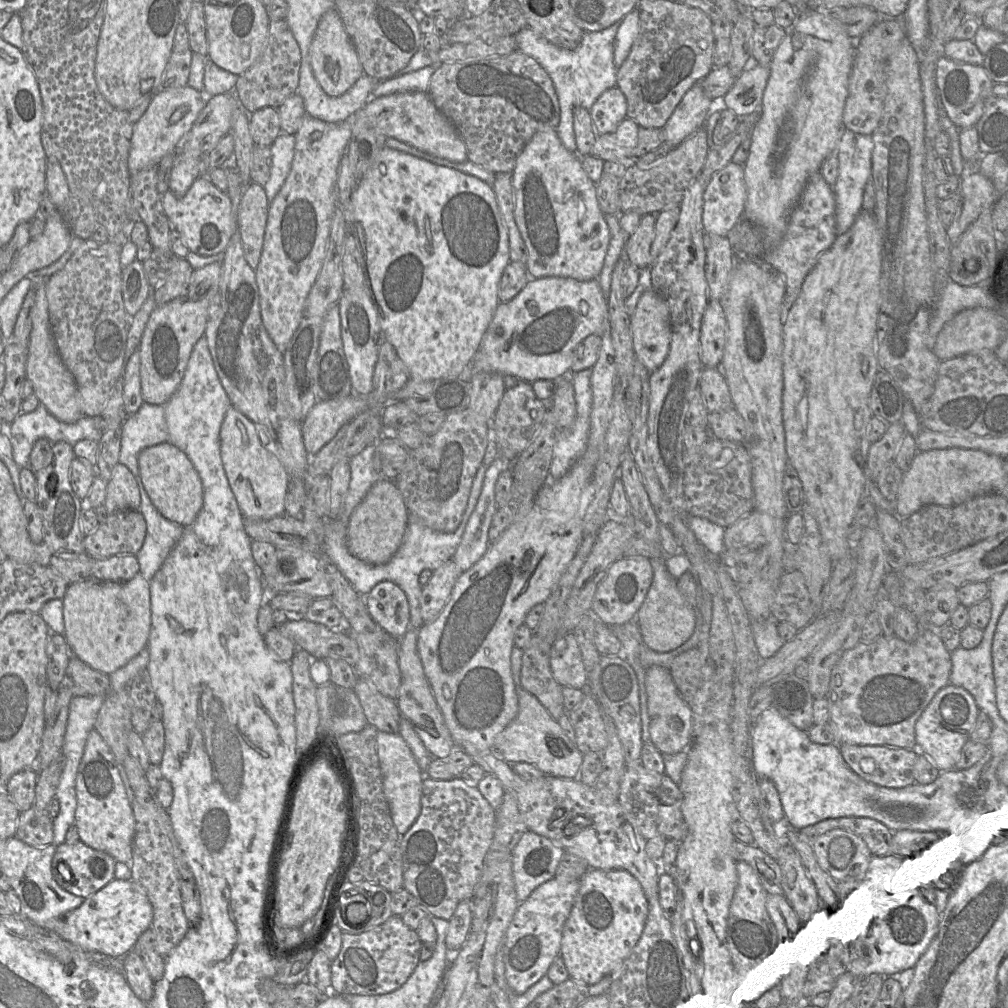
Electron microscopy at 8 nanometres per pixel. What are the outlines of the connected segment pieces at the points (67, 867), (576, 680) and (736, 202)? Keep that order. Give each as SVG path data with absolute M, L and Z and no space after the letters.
M82 841L57 846L52 860L53 875L57 883L66 891L87 898L115 878L116 860L103 851L93 849Z
M573 633L558 637L550 651L550 668L556 681L565 687L586 690L588 673Z
M730 162L715 173L705 187L702 222L706 235L727 236L737 222L744 218L746 199L744 165Z

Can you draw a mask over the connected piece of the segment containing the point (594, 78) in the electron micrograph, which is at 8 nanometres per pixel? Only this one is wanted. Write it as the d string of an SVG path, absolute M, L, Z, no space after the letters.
M618 22L601 31L584 32L581 42L575 49L556 46L528 27L521 29L515 38L516 51L534 58L554 84L560 107L560 121L556 132L563 146L572 153L576 153L573 110L576 107L589 110L602 93L617 84L614 42L619 25Z

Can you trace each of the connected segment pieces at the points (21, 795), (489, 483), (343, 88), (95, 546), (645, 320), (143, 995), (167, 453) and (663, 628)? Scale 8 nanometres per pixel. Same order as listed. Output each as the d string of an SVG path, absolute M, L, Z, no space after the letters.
M28 768L12 775L5 784L4 791L14 801L19 812L34 805L37 777L37 768Z
M498 456L485 472L481 494L453 556L461 573L477 563L490 546L488 532L498 509L495 501L496 482L501 472L510 469L512 463Z
M336 8L325 12L320 18L310 46L309 61L316 80L330 97L343 95L364 75L356 49Z
M138 509L117 511L109 514L107 520L99 524L94 532L84 536L85 552L94 559L104 559L123 554L136 555L143 545L146 530L144 516Z
M648 288L630 317L636 357L653 372L665 361L671 342L670 311L667 302Z
M130 951L123 957L124 975L135 995L144 1002L154 996L155 981L150 976L142 957Z
M171 442L143 449L138 456L141 481L152 504L159 513L181 526L191 525L203 506L203 485L188 456Z
M665 557L650 560L653 567L653 581L641 605L636 623L639 627L642 642L650 649L666 653L683 645L693 635L696 628L696 609L683 597L675 579L665 565Z

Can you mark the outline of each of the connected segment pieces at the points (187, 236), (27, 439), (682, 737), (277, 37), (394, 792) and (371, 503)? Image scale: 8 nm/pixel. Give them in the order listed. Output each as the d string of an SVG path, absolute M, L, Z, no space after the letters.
M199 176L182 198L176 197L168 190L162 196L162 204L173 228L181 234L188 249L198 255L212 256L223 253L238 230L230 197L219 190L208 176Z
M41 403L30 413L20 413L15 420L9 424L9 427L13 459L19 468L30 467L31 450L34 443L40 438L46 438L52 444L64 441L74 446L74 444L83 439L98 442L104 434L96 427L93 417L83 415L76 422L65 423L55 418Z
M651 666L645 672L650 742L662 754L687 751L692 742L692 709L679 694L668 669Z
M285 20L270 21L269 38L259 59L238 77L234 94L247 113L265 107L278 109L291 95L297 93L301 66L300 48Z
M378 732L377 754L382 773L383 790L389 804L393 823L400 835L404 835L421 812L421 794L424 773L413 753L399 733Z
M382 478L352 512L346 530L346 546L356 558L373 565L386 564L399 549L409 522L409 512L393 480Z

